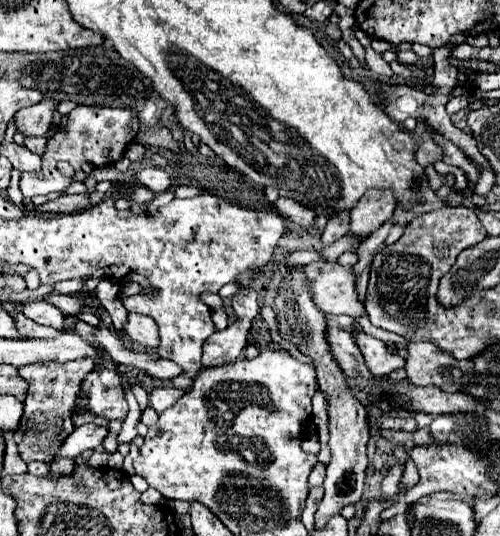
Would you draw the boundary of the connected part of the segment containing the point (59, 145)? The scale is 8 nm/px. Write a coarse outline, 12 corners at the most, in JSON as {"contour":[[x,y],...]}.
{"contour":[[77,106],[47,140],[39,172],[23,172],[25,198],[71,184],[57,162],[115,164],[137,142],[131,108]]}

